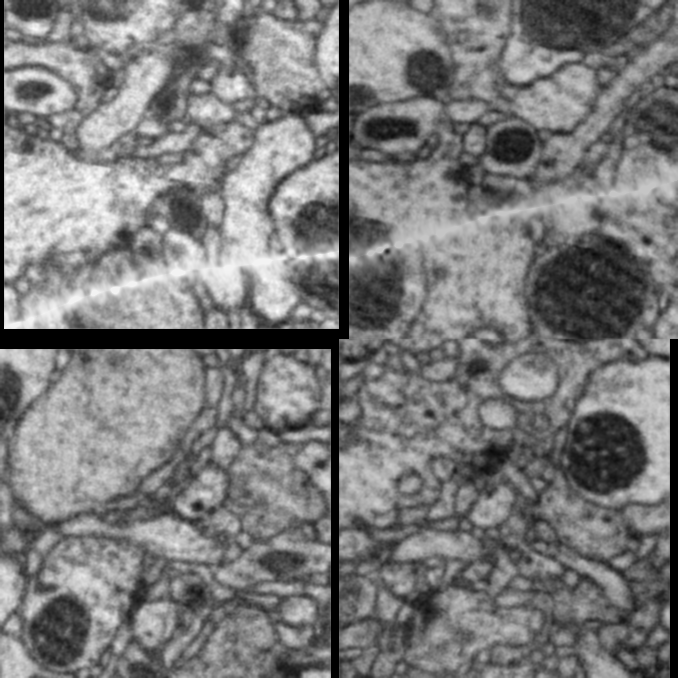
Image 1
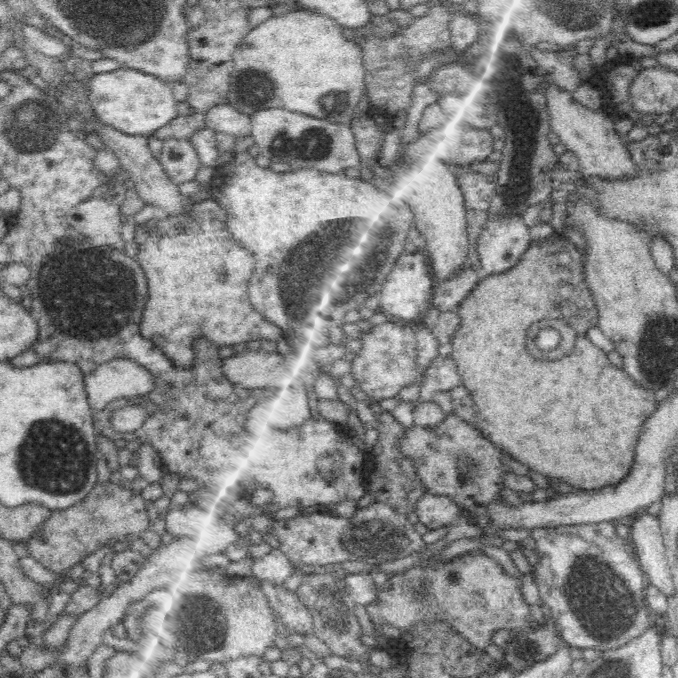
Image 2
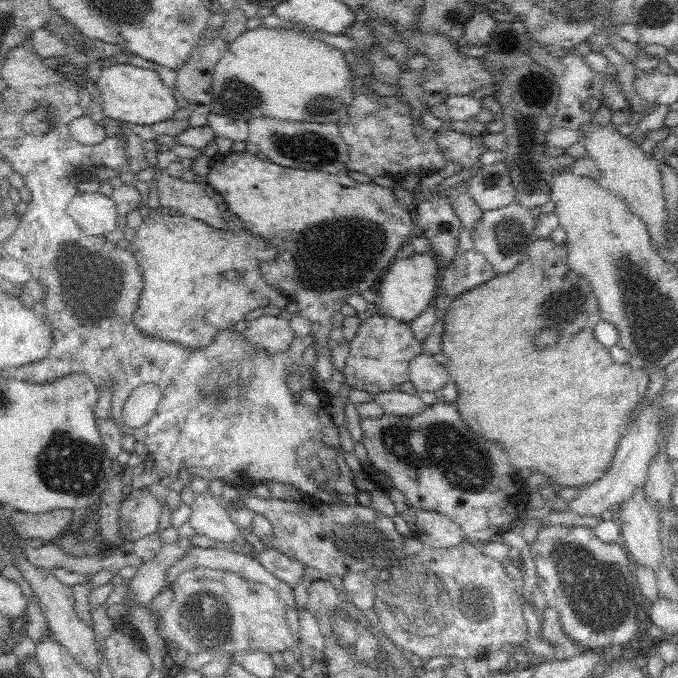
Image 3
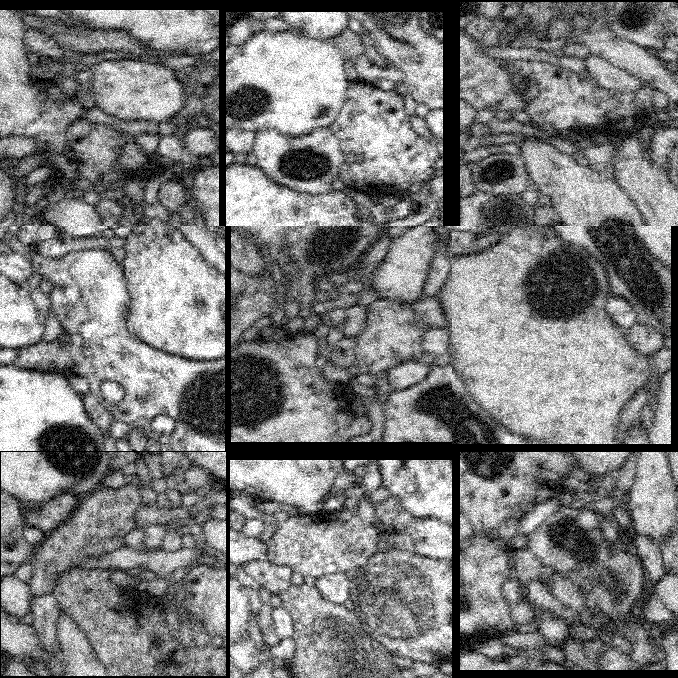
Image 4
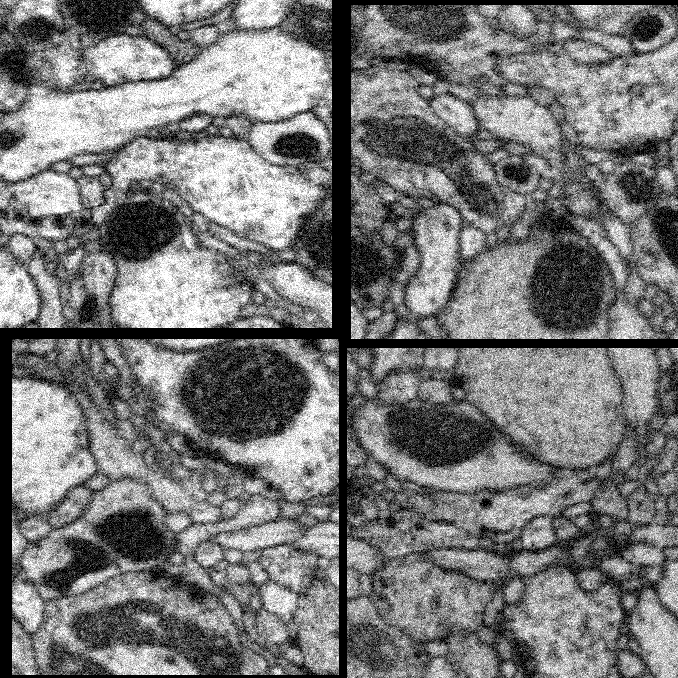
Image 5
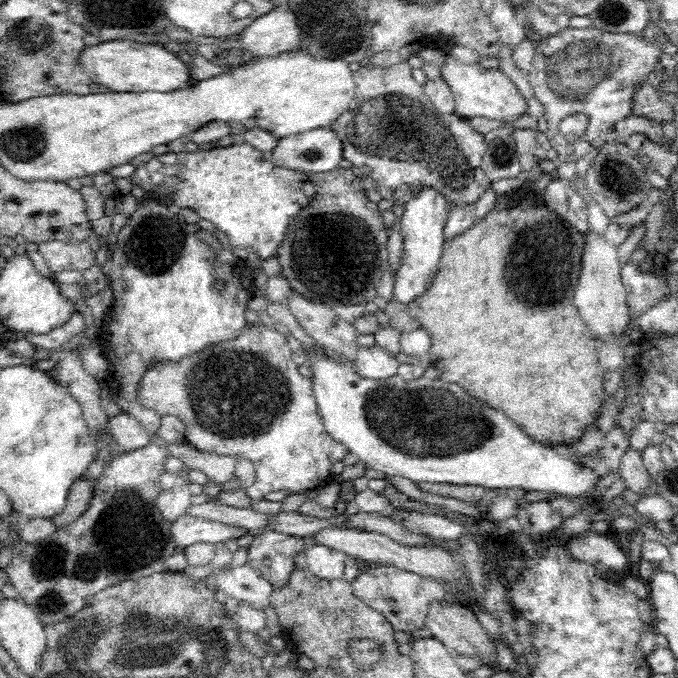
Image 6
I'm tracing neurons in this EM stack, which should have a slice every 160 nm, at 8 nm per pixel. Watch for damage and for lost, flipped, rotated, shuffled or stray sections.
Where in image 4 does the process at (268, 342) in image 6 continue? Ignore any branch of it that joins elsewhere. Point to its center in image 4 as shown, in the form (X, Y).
(261, 412)

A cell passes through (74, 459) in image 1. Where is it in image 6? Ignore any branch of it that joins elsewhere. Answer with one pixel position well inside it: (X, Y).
(501, 310)

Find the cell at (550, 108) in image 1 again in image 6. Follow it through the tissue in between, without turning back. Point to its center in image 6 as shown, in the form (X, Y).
(122, 66)

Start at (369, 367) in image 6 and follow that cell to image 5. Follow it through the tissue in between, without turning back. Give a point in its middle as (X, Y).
(401, 388)

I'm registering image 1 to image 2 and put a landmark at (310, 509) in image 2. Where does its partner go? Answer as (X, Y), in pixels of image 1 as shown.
(354, 515)

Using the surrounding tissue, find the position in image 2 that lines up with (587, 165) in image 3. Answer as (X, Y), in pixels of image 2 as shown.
(578, 159)

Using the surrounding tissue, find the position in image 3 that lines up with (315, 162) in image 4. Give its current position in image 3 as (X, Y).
(321, 151)

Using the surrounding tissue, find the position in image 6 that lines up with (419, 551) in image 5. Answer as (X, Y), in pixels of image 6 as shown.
(405, 539)

